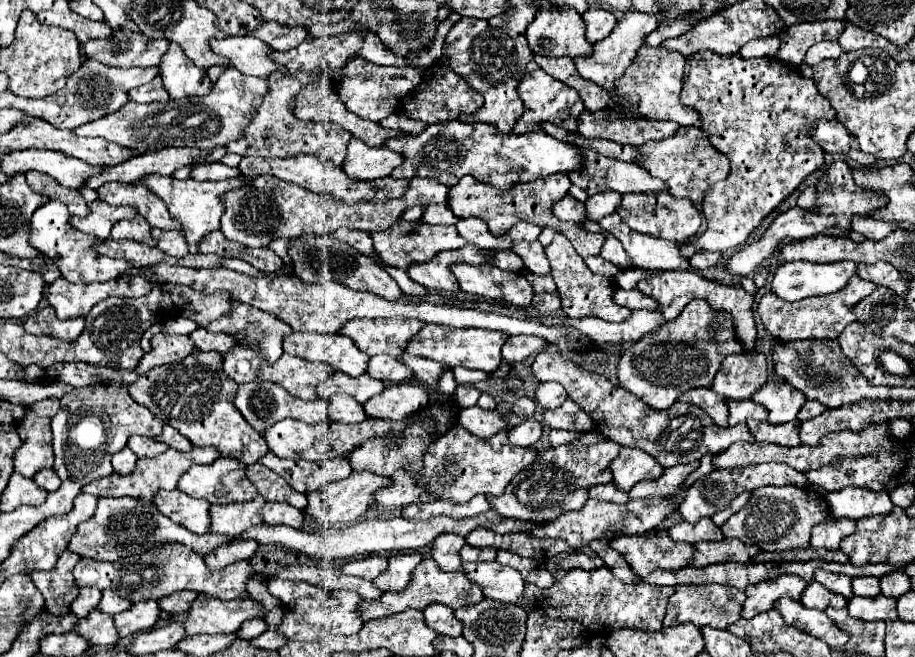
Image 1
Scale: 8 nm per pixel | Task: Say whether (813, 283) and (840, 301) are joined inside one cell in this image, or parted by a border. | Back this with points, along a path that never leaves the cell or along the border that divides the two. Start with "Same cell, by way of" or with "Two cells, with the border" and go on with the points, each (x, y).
Two cells, with the border (772, 291), (780, 299), (794, 302), (816, 295), (829, 295), (830, 293), (841, 291), (850, 282), (850, 279), (857, 274)

